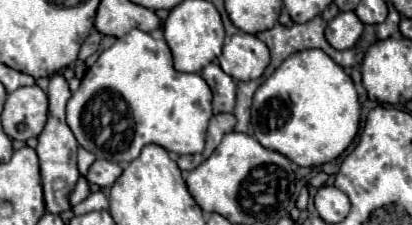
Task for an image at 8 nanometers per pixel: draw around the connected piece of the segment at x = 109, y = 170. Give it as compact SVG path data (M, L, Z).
M97 159L91 167L89 173L85 175L89 183L97 183L99 187L109 187L115 183L115 179L121 175L121 167L113 161L107 159Z

